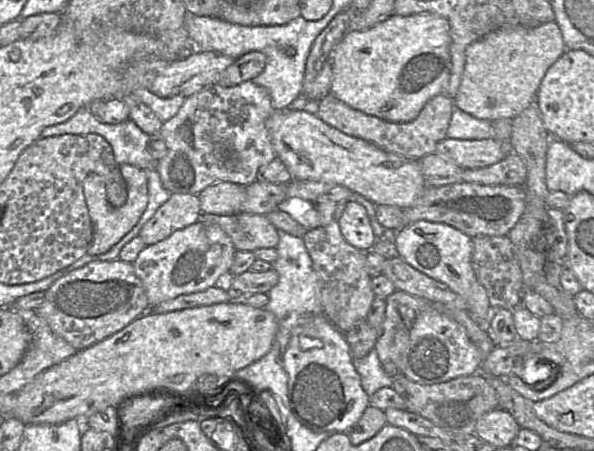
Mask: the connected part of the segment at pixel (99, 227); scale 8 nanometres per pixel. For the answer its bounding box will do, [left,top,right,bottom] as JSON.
[83,164,148,255]

